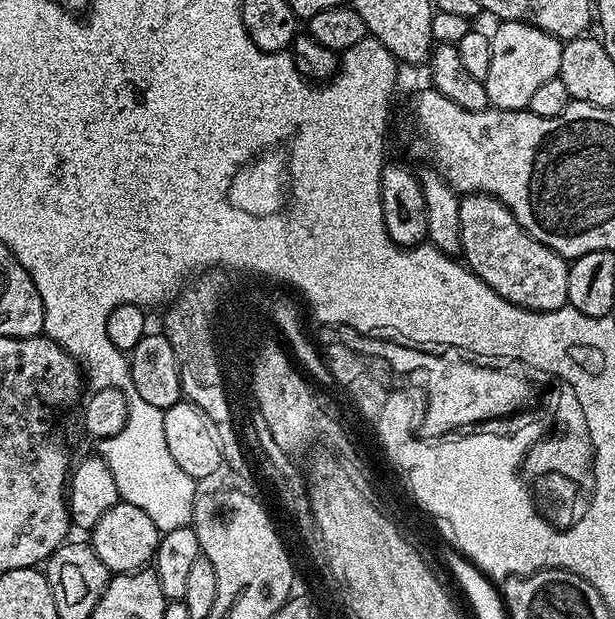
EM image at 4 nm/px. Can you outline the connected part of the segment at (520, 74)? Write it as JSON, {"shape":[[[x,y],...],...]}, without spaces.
{"shape":[[[505,20],[494,26],[495,32],[490,33],[493,62],[489,65],[489,78],[485,82],[487,103],[493,108],[521,112],[543,83],[558,77],[564,41],[537,26],[516,20]]]}

